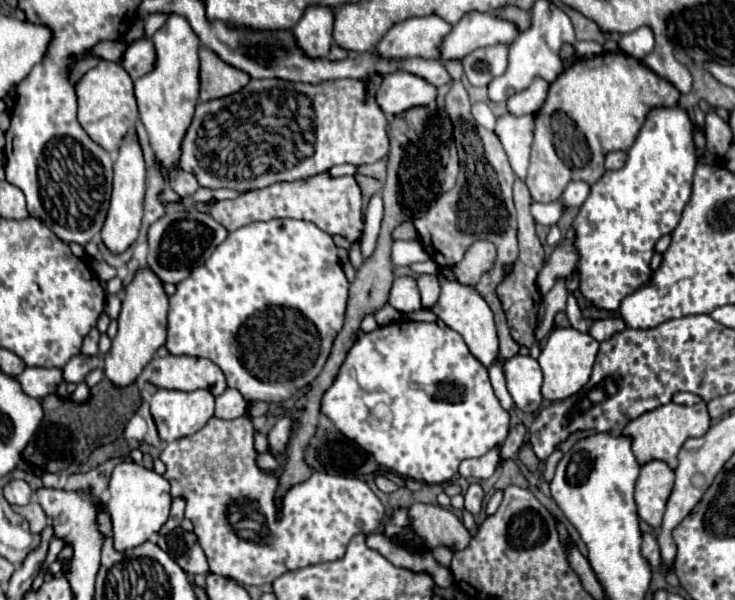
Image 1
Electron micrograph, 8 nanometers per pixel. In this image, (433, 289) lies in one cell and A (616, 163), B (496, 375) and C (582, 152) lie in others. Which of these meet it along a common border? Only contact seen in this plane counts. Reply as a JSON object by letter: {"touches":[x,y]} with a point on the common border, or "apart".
{"A":"apart","B":"apart","C":"apart"}

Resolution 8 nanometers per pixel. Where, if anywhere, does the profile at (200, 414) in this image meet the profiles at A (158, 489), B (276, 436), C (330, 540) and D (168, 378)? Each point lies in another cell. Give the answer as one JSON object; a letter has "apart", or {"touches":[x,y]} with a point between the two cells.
{"A":"apart","B":"apart","C":{"touches":[192,433]},"D":{"touches":[189,391]}}

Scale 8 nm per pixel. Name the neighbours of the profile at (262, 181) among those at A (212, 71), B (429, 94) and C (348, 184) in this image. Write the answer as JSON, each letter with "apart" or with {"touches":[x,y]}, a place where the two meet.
{"A":{"touches":[226,95]},"B":{"touches":[377,103]},"C":{"touches":[283,181]}}

